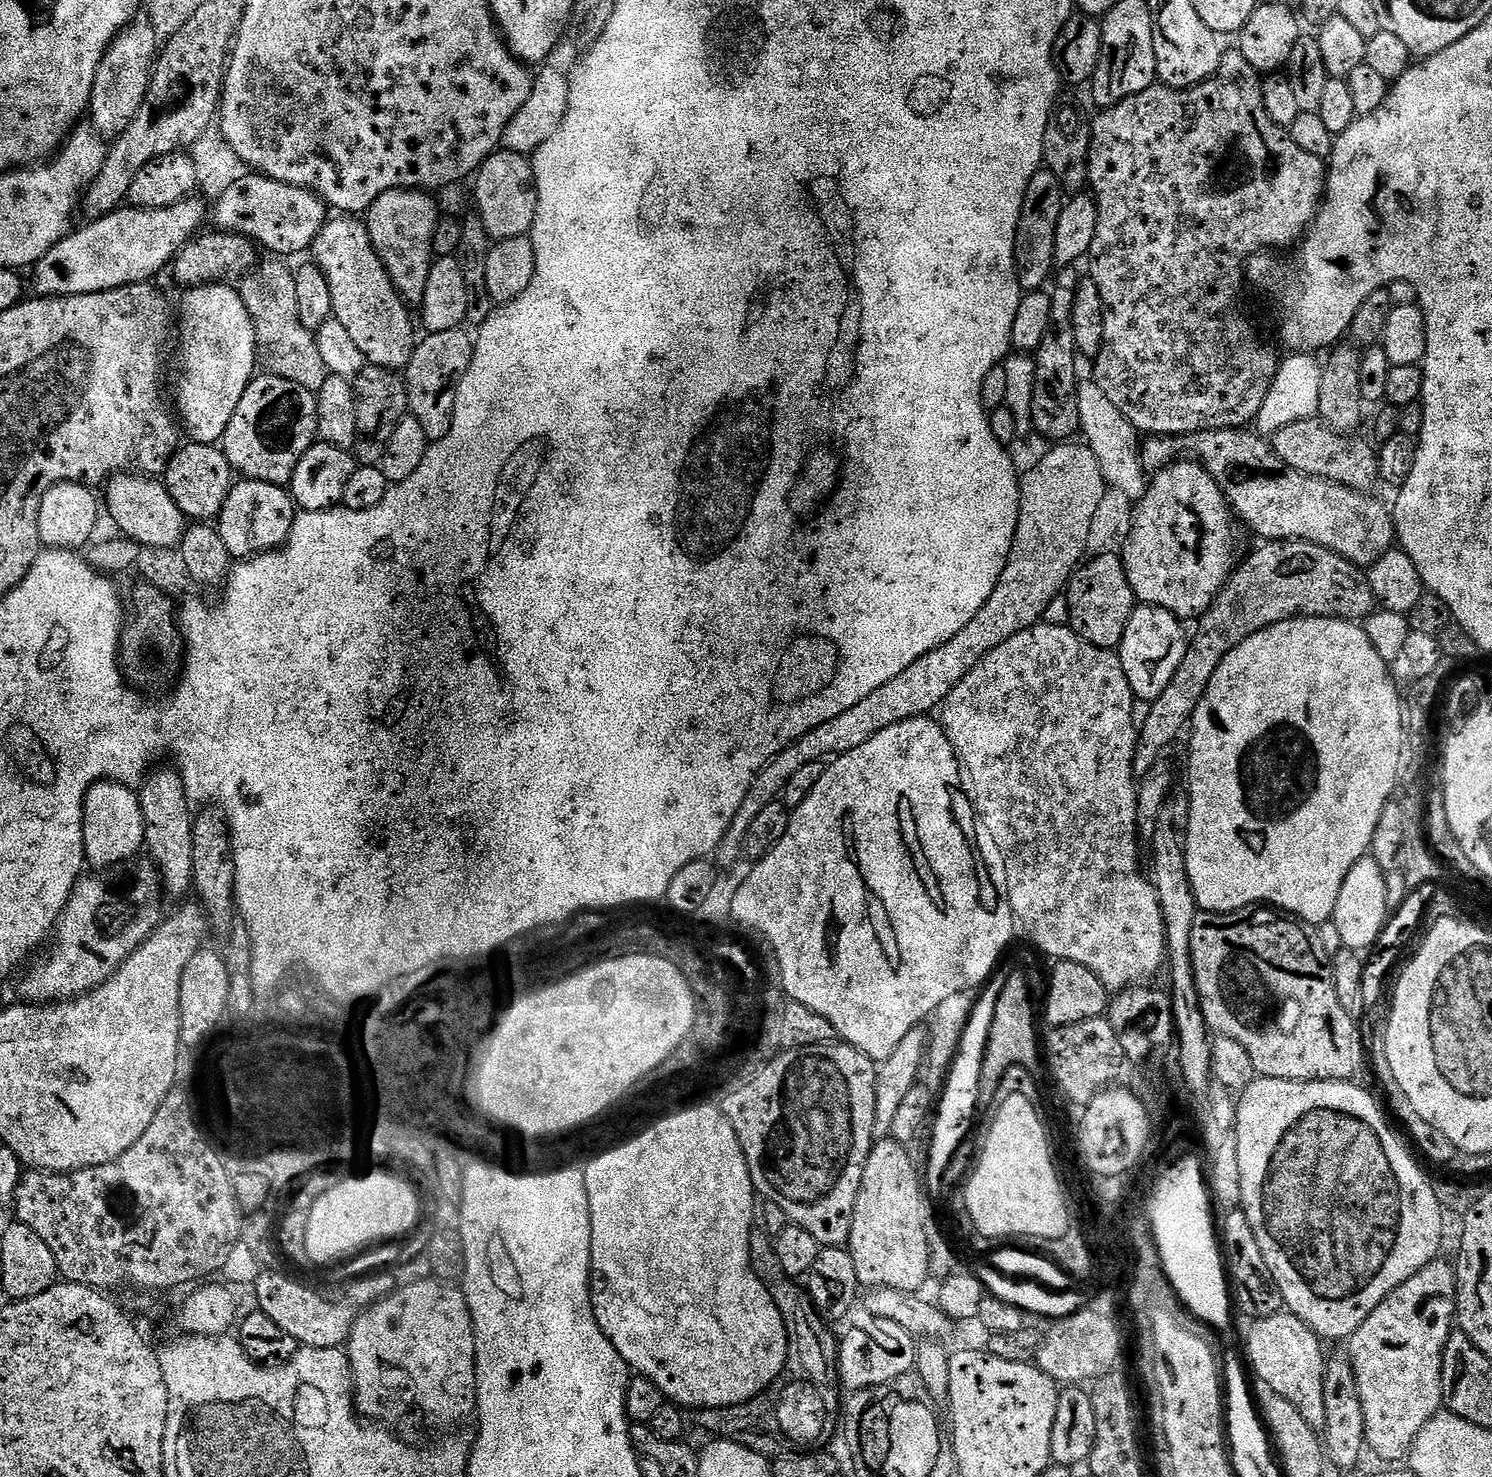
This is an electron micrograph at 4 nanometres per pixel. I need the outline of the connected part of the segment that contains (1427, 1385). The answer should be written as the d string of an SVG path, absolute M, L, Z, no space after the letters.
M1444 1258L1432 1260L1425 1268L1414 1274L1414 1278L1410 1278L1406 1282L1402 1282L1402 1286L1398 1286L1391 1294L1382 1301L1374 1310L1374 1314L1370 1314L1370 1318L1366 1318L1366 1322L1362 1322L1362 1326L1358 1326L1358 1330L1350 1337L1350 1345L1352 1344L1352 1354L1350 1353L1350 1361L1353 1371L1356 1374L1356 1386L1362 1404L1362 1414L1365 1416L1365 1438L1367 1447L1372 1448L1372 1452L1376 1456L1381 1456L1384 1460L1400 1460L1403 1461L1408 1453L1412 1451L1414 1442L1418 1438L1418 1434L1422 1430L1422 1426L1426 1426L1426 1422L1430 1422L1430 1418L1434 1418L1437 1412L1441 1411L1444 1399L1444 1347L1449 1336L1454 1331L1454 1321L1456 1320L1456 1270L1451 1263L1447 1264Z

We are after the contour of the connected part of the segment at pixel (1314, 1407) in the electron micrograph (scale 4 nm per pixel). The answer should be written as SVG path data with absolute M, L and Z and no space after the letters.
M1284 1310L1264 1319L1257 1319L1251 1326L1253 1328L1252 1333L1248 1336L1246 1360L1250 1368L1250 1363L1252 1363L1257 1378L1272 1391L1273 1397L1290 1402L1290 1406L1294 1406L1294 1410L1298 1410L1298 1414L1302 1414L1302 1418L1306 1418L1306 1422L1311 1428L1324 1430L1327 1426L1325 1391L1323 1389L1326 1355L1324 1356L1325 1345L1320 1337L1313 1332L1309 1324Z

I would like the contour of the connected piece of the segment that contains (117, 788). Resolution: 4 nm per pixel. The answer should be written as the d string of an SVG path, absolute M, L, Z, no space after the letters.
M99 780L96 784L91 785L84 798L85 861L96 870L112 868L115 864L122 864L125 860L133 859L143 848L144 820L142 808L139 799L134 798L128 785L116 784L108 780Z

